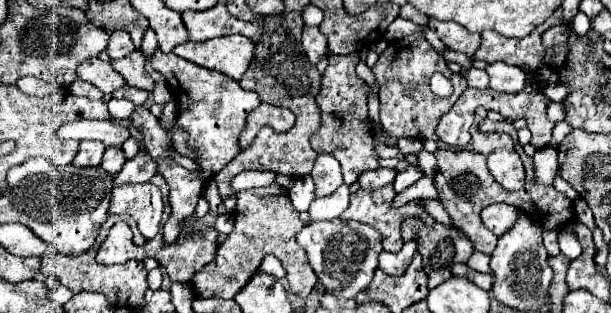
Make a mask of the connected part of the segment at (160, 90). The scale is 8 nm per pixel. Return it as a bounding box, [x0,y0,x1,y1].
[145,57,173,105]

